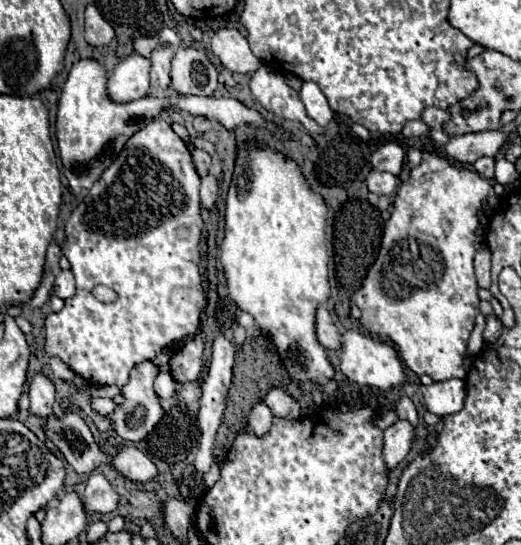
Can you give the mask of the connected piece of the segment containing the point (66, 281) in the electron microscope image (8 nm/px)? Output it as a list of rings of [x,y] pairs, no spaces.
[[[62,271],[58,277],[56,277],[56,283],[54,283],[54,293],[60,297],[60,299],[68,299],[72,297],[76,291],[74,287],[74,275],[72,271]]]

